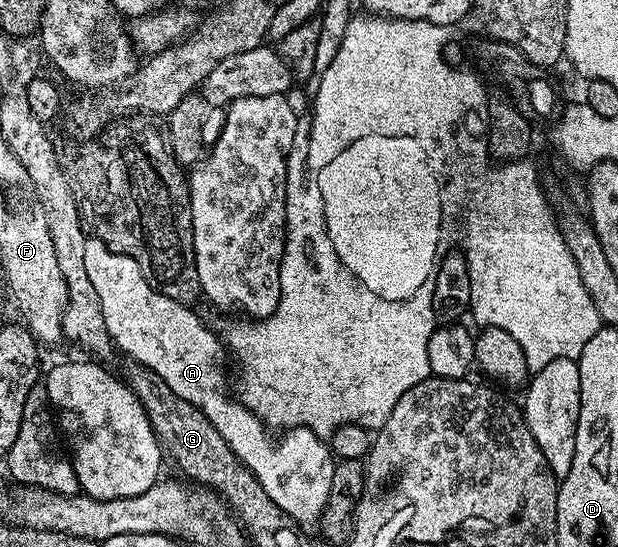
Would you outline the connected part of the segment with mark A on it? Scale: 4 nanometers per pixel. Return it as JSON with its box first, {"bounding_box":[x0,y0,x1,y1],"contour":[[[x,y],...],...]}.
{"bounding_box":[85,236,336,528],"contour":[[[91,236],[85,244],[85,272],[101,300],[105,328],[112,343],[118,349],[120,346],[138,365],[147,366],[157,376],[161,376],[178,397],[183,397],[185,401],[203,412],[209,423],[213,424],[213,427],[217,428],[224,437],[225,443],[232,449],[239,461],[246,465],[253,477],[260,482],[265,495],[269,496],[278,508],[283,509],[304,528],[311,528],[314,522],[316,525],[327,503],[335,471],[336,459],[333,457],[330,445],[320,435],[304,426],[294,426],[293,429],[282,431],[276,436],[263,425],[260,415],[249,412],[249,408],[245,408],[242,402],[234,397],[227,398],[227,374],[222,366],[223,358],[225,359],[225,347],[220,335],[216,331],[214,334],[191,311],[190,305],[173,300],[155,289],[141,272],[137,260],[113,252],[101,240]]]}

